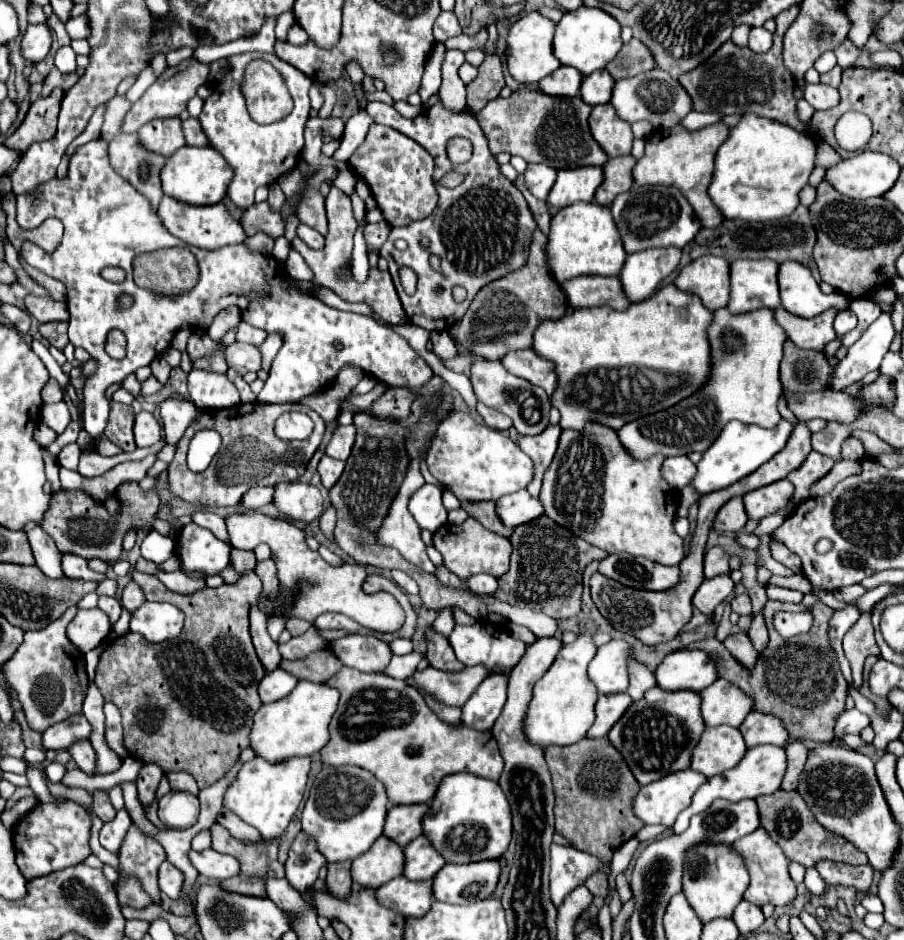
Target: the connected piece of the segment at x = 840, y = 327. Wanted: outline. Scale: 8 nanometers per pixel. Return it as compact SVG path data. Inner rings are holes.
M843 310L841 314L837 314L835 318L835 330L837 330L837 336L849 332L849 328L853 328L857 324L857 316L849 310Z

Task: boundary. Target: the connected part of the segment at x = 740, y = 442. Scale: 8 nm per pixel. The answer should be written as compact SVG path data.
M781 418L781 422L769 430L759 428L755 424L743 424L737 420L729 422L723 428L723 432L719 434L719 438L713 442L713 446L703 454L701 462L697 464L697 474L693 476L693 482L689 486L693 486L699 496L705 496L709 492L735 484L737 480L745 478L747 474L757 470L761 464L771 460L785 446L793 428L795 428L793 422L789 422L787 418Z

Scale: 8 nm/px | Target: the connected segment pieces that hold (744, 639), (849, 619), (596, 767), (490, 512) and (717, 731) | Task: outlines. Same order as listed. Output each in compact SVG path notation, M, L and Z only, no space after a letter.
M731 634L723 644L733 654L733 658L737 658L737 662L741 662L747 670L753 670L757 662L757 652L747 634Z
M849 606L845 610L837 610L833 614L833 618L829 620L829 644L833 646L833 652L837 654L837 662L839 662L841 672L847 680L851 680L851 670L849 670L849 662L845 660L842 639L843 634L857 622L857 618L859 618L859 610Z
M583 738L577 742L577 746L549 746L545 750L545 760L549 764L555 788L555 832L567 838L573 848L593 854L609 864L615 850L633 838L643 826L643 822L637 820L631 812L631 798L637 794L639 784L633 778L631 770L625 766L625 760L613 746L609 746L607 738Z
M463 502L461 508L475 520L479 520L487 530L497 532L501 536L511 536L511 528L503 526L497 512L495 512L495 502Z
M707 728L705 734L701 734L701 742L693 748L691 770L697 770L707 778L721 774L733 768L743 758L745 750L747 746L737 728Z

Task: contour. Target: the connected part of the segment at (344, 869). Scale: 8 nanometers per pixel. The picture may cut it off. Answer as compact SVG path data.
M335 862L327 864L327 890L337 898L347 898L351 892L351 874L349 874L351 862Z

